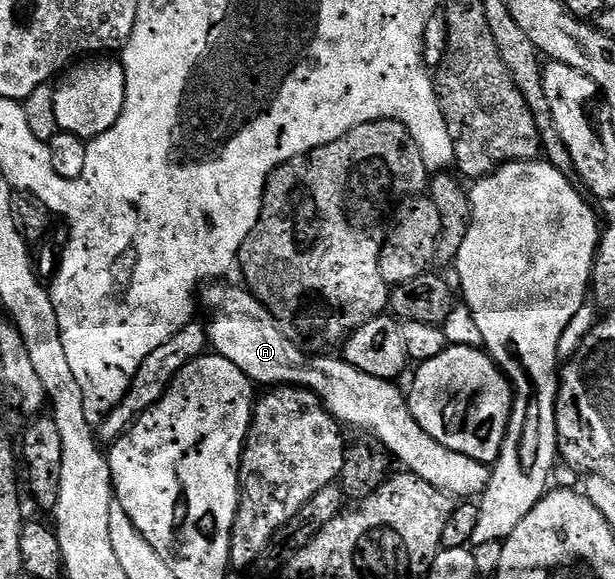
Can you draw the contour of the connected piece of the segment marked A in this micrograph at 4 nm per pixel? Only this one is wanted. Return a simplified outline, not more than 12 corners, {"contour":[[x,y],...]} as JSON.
{"contour":[[203,286],[208,343],[251,383],[301,387],[409,474],[478,497],[452,453],[391,380],[302,351],[245,286]]}

